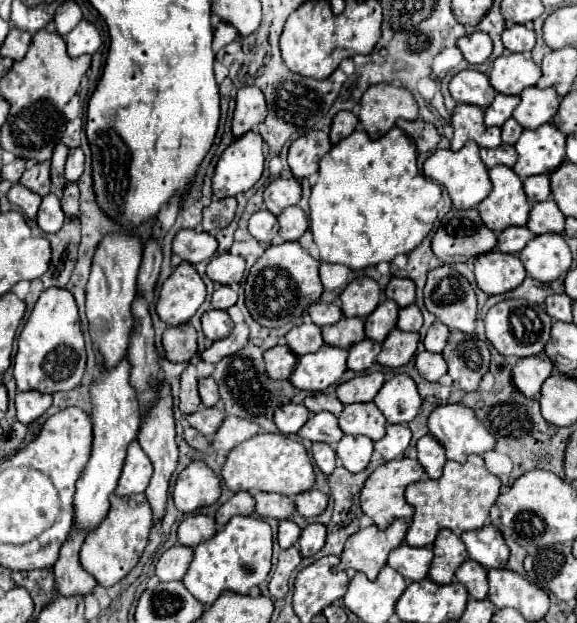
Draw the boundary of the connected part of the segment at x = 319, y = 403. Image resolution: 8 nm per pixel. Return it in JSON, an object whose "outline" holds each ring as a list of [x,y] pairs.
{"outline":[[[316,392],[316,394],[310,394],[306,396],[304,400],[304,406],[310,410],[310,412],[322,412],[322,410],[328,410],[332,412],[334,416],[338,416],[344,408],[344,404],[334,396],[334,394],[326,394],[326,392]]]}

